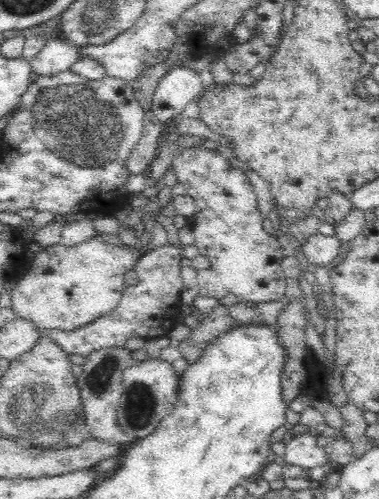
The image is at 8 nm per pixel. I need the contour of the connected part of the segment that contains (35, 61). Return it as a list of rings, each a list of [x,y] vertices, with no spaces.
[[[48,39],[30,62],[31,69],[39,77],[53,77],[71,69],[79,59],[78,46],[62,39]]]

